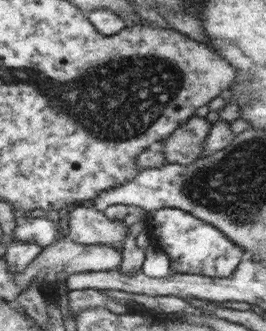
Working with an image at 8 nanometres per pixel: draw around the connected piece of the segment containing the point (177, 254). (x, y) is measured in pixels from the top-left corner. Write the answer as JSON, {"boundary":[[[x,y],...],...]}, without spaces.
{"boundary":[[[162,208],[147,213],[145,227],[152,242],[169,259],[173,273],[193,274],[208,278],[229,277],[237,269],[243,251],[241,247],[218,230],[218,228],[173,208]]]}

